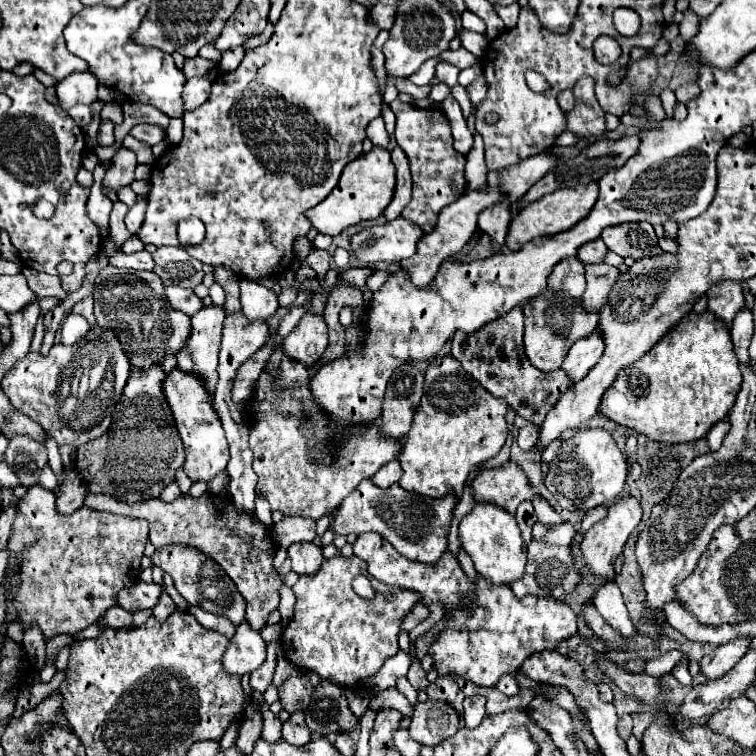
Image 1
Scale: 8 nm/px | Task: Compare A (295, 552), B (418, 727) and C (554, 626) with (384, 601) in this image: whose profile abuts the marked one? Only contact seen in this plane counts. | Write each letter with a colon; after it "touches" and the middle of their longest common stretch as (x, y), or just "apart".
A: touches (315, 573)
B: apart
C: touches (385, 583)

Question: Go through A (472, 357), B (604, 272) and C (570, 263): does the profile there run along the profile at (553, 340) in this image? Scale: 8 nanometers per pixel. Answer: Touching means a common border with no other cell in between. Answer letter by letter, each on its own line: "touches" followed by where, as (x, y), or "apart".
A: touches (524, 348)
B: touches (585, 309)
C: touches (565, 291)

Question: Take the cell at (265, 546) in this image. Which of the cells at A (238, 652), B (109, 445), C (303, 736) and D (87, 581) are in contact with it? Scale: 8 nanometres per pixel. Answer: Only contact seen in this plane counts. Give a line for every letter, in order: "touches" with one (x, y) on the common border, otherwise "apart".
A: touches (252, 627)
B: touches (121, 499)
C: apart
D: touches (122, 515)

